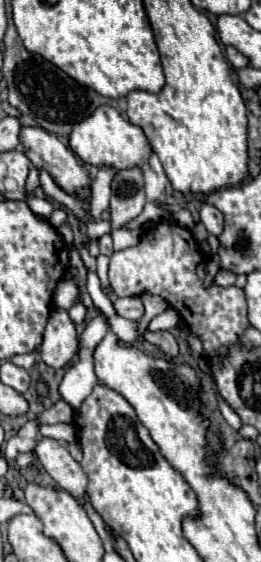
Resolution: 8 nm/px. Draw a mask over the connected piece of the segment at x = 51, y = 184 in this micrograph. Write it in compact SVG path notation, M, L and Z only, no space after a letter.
M39 168L40 172L40 186L44 193L51 197L54 201L70 209L79 220L82 220L86 216L86 212L82 208L80 202L75 197L67 194L65 191L60 189L55 182L51 179L51 176L47 171Z

